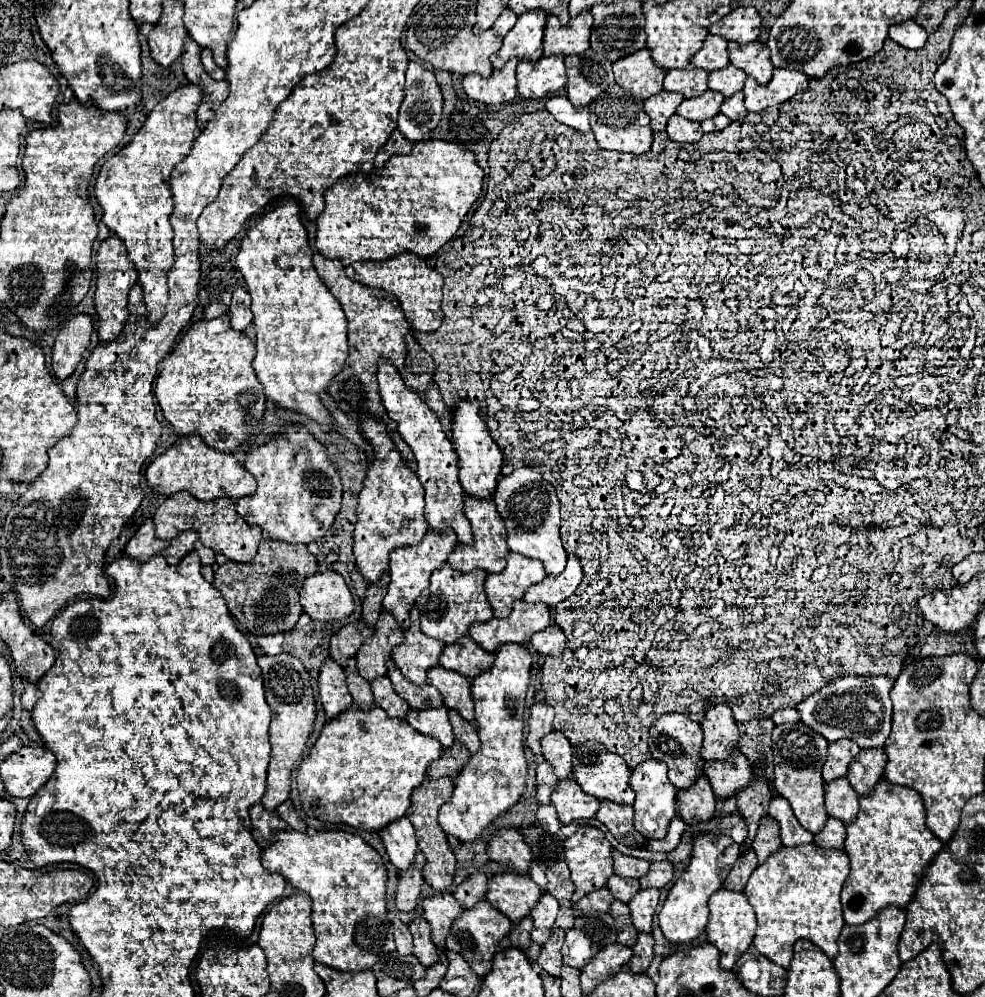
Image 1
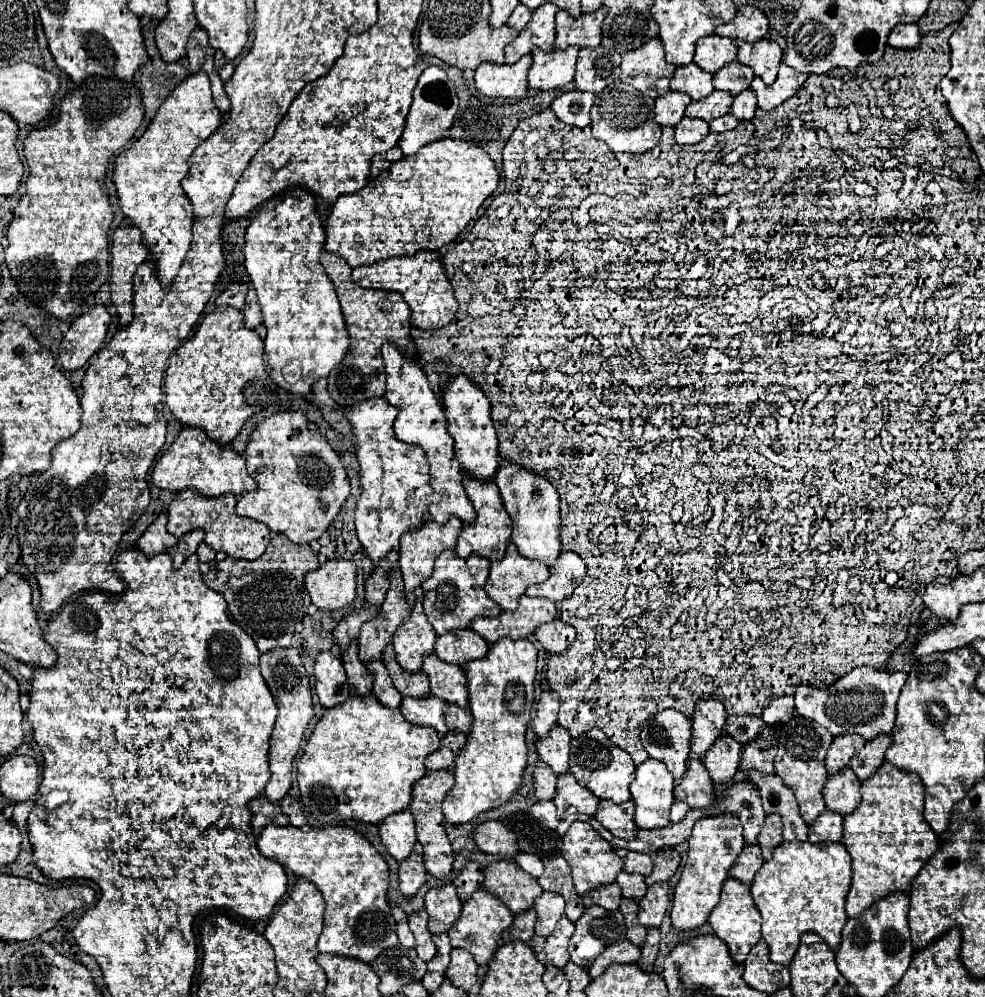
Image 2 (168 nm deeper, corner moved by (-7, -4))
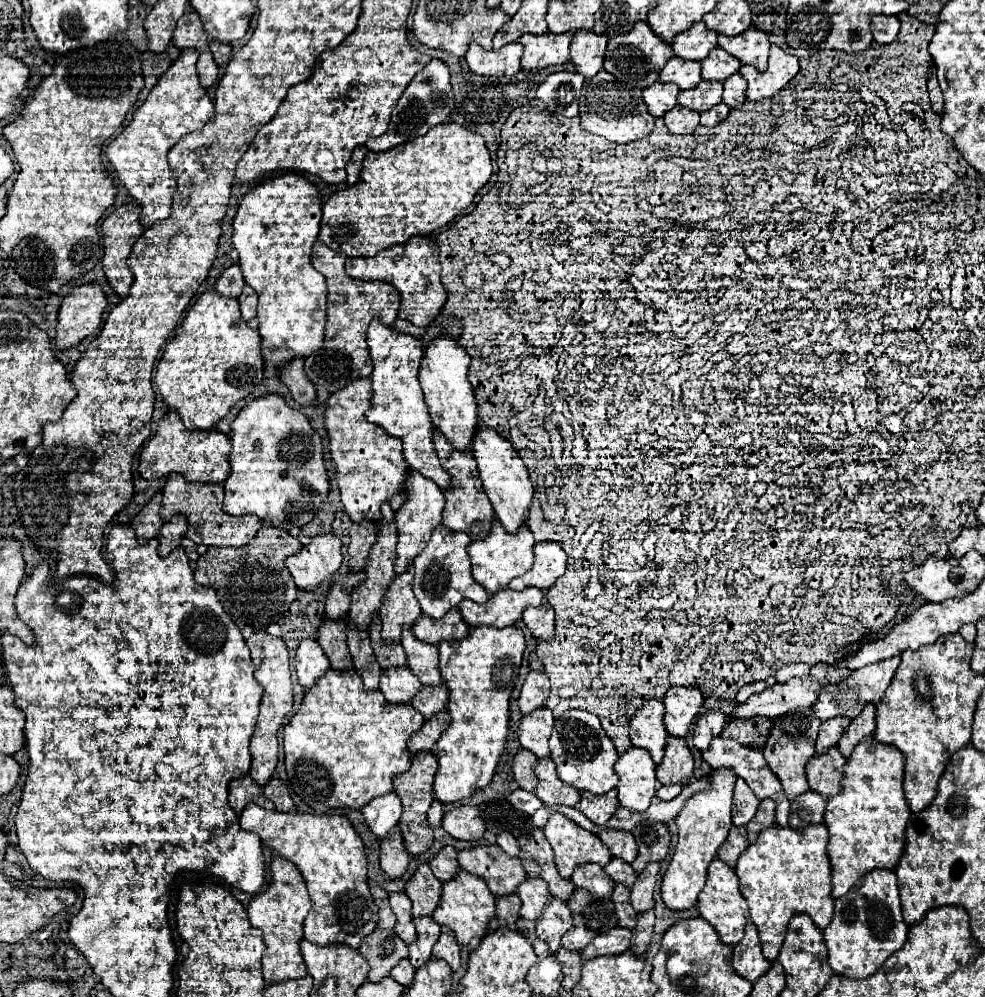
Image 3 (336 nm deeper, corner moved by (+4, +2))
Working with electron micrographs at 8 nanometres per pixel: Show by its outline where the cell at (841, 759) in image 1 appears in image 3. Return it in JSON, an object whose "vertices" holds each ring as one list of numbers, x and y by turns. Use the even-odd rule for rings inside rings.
{"vertices":[[831,718,831,720,821,722,815,754,825,754,829,748,837,746,837,742,839,742,839,738,841,738,841,734,849,722,851,722,849,718]]}

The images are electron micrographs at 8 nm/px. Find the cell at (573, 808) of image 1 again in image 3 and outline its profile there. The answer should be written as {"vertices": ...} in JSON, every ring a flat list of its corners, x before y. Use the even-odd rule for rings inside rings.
{"vertices":[[551,758,539,760,535,766,535,774,539,776,539,786,535,788,535,794,541,798,545,806,563,804,563,806,577,806,581,792,577,788,571,788,563,784,555,772,555,764]]}

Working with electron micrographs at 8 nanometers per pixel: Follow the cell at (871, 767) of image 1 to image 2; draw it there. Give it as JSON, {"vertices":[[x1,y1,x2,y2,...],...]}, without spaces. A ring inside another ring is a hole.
{"vertices":[[880,734,876,738,868,740,864,744,864,748,854,754,854,758,850,760,850,766,856,772,856,776,860,778,860,782,870,778,870,774,874,774,874,770,878,770,882,766,884,752,890,748,890,742,892,742,890,734]]}

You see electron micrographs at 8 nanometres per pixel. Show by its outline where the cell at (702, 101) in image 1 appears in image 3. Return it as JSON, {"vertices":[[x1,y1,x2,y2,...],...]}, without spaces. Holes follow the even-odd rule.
{"vertices":[[699,82,691,90,679,92,679,104,685,108,691,108,695,112,705,112,721,102,723,84,721,82]]}

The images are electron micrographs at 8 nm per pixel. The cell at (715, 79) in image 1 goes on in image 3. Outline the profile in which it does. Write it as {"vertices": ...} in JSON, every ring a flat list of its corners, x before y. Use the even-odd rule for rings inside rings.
{"vertices":[[715,48,715,50,701,62,701,66,703,66,703,72,701,72,703,80,725,82,731,74,739,72,741,62,739,62,735,56,727,54,723,48]]}

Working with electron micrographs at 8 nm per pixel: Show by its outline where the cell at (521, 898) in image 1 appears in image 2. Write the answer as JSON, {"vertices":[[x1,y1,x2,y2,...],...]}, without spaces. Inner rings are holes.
{"vertices":[[496,860,486,866,484,888,500,898,512,914,532,908,534,900,542,894,536,878,524,872,514,860]]}

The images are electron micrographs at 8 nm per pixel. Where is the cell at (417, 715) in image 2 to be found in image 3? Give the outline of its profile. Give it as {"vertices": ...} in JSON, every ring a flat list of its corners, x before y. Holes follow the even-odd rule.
{"vertices":[[389,668,381,674,379,690,385,694,389,704,411,704,411,696,415,696,419,688,423,688,423,684,409,668]]}

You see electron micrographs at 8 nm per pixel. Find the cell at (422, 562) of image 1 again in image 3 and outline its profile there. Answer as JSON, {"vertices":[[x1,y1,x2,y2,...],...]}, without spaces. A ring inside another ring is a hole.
{"vertices":[[409,472,407,478,407,502,395,512,395,524,397,524,397,534,399,534,399,542,397,542,397,560,395,560,395,574,403,574,407,570,407,566,419,556,419,552,427,546,427,540,431,538,431,532,441,524,441,512,445,508,445,496,443,490,419,476,417,472]]}

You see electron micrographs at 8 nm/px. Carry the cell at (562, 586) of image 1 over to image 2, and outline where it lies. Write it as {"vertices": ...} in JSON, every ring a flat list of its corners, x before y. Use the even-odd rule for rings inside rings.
{"vertices":[[560,552,556,562,550,566,548,580,528,586,526,594,542,596,552,602,562,602,582,582,584,574,586,574,586,564,576,552]]}

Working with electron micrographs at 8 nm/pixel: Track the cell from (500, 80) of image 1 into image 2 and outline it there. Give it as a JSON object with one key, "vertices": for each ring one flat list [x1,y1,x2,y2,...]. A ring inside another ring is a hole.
{"vertices":[[532,54,522,56,516,64,482,62,474,72,476,88,486,96,524,98,528,90,526,74,532,66]]}

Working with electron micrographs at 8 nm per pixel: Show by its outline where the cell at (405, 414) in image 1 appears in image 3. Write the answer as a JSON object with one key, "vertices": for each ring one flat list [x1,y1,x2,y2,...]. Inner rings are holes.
{"vertices":[[371,320,367,330,367,344,373,360,373,398,367,420,385,428,387,434,405,434,403,436,403,456,409,470,419,472,421,476,433,480,441,490,449,490,449,474,443,470,437,452,433,448,435,426,429,420,423,392,417,380,419,362,423,358,421,340,411,334,397,332,395,328,383,326,379,320]]}

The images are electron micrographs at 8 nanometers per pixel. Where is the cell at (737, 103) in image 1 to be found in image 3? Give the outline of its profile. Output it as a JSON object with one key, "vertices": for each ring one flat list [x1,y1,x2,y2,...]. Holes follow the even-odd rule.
{"vertices":[[735,74,735,76,729,76,725,82,723,82,723,102,729,106,729,108,739,108,747,96,745,96,745,90,747,90,747,82,741,74]]}

